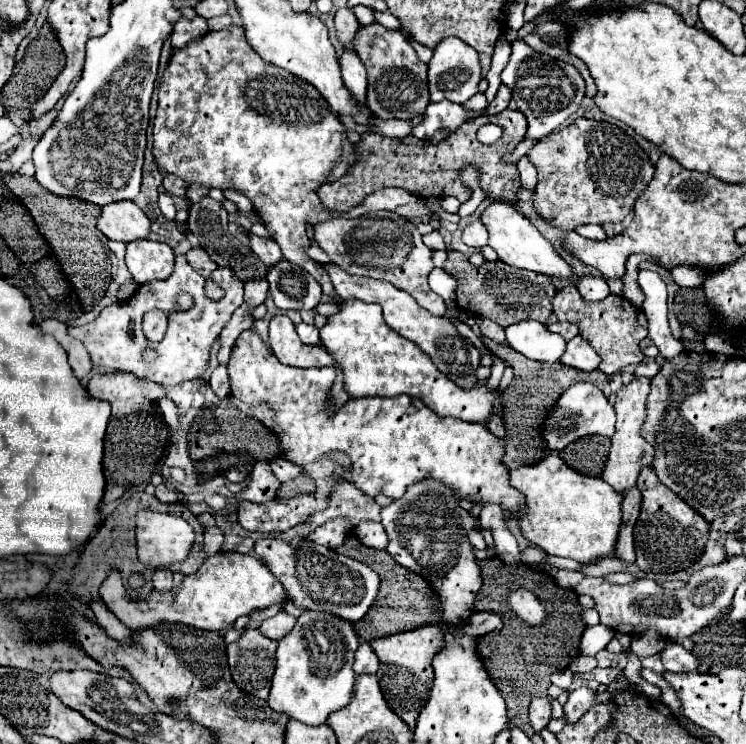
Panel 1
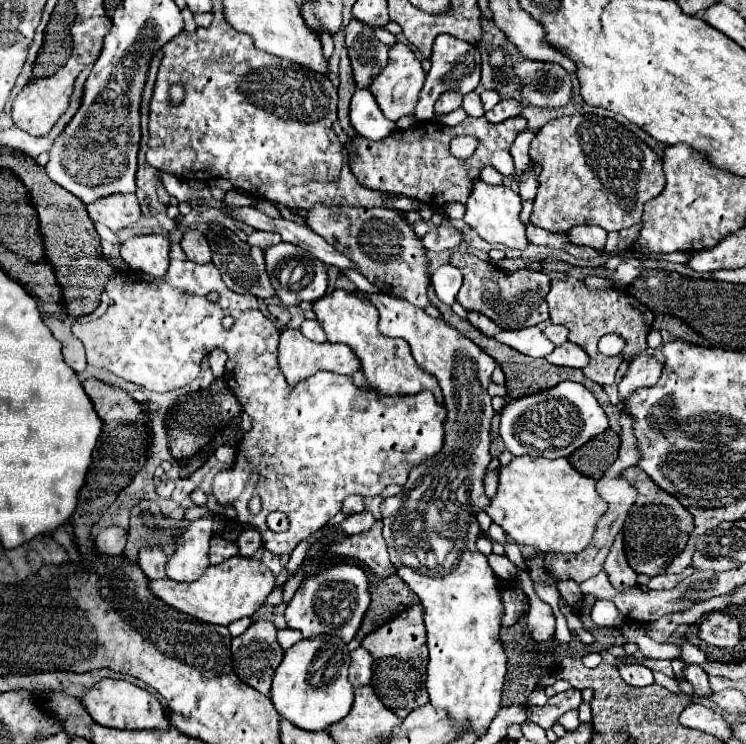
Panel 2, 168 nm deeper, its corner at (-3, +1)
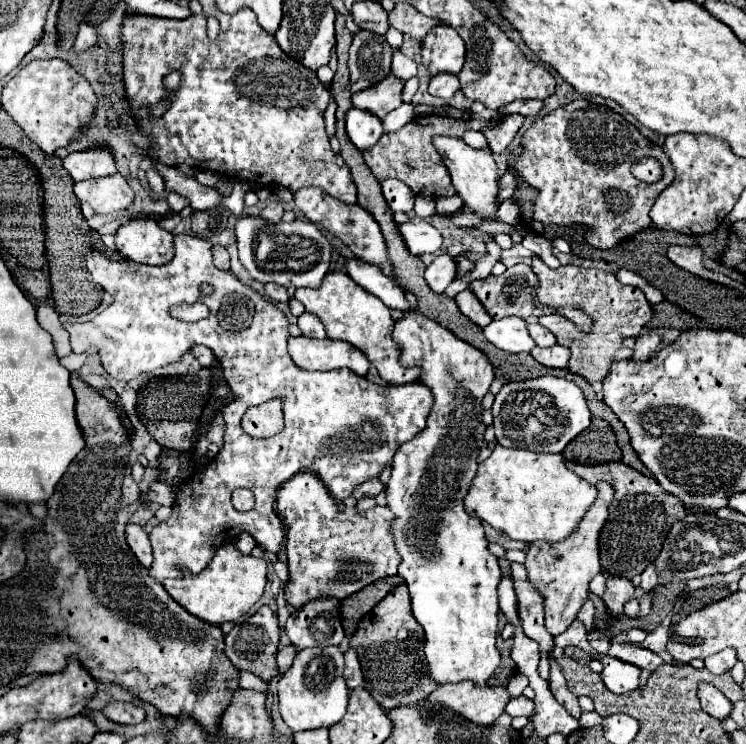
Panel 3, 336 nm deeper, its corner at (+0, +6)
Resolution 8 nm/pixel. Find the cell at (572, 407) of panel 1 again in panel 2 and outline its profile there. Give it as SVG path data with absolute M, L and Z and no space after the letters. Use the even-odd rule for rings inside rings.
M562 381L556 387L546 389L546 393L510 401L502 409L500 419L500 437L512 455L542 455L548 459L568 457L580 445L604 433L606 429L610 429L608 417L598 399L590 389L574 381Z

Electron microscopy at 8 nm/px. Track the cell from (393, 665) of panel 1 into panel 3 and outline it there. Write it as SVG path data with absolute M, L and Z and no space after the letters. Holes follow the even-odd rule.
M405 584L393 588L393 592L389 592L389 596L385 596L377 608L373 608L373 612L361 618L349 644L359 656L367 692L385 710L425 700L437 688L437 684L429 680L429 664L425 664L423 654L425 636L423 628L411 614L411 598Z

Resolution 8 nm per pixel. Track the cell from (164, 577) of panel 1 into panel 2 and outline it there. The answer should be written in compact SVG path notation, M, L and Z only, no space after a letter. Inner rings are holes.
M158 547L140 549L138 565L148 579L166 579L166 561L168 561L166 553Z

